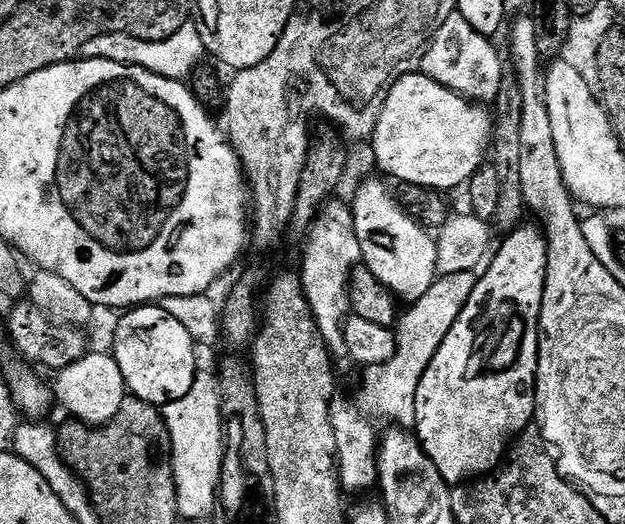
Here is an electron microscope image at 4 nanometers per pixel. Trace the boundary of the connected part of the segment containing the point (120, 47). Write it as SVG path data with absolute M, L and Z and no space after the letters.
M187 22L184 26L180 26L180 30L176 30L176 34L172 34L172 38L160 42L132 38L126 32L104 34L100 38L92 38L92 42L84 46L81 59L107 60L128 66L140 66L152 74L162 76L165 80L185 81L186 76L193 77L199 71L197 70L198 63L204 58L207 59L207 56L208 53L202 41L202 28L197 23Z

